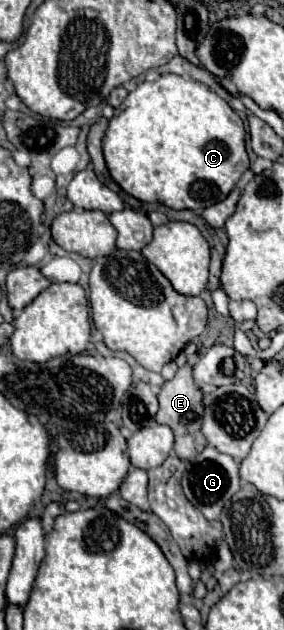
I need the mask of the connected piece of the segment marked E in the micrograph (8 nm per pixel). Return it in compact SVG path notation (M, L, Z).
M181 366L177 374L165 382L159 390L159 412L155 420L159 424L167 424L175 434L175 454L181 460L193 460L207 444L205 436L201 434L201 416L203 416L203 404L201 404L201 390L195 386L191 376L191 366Z

